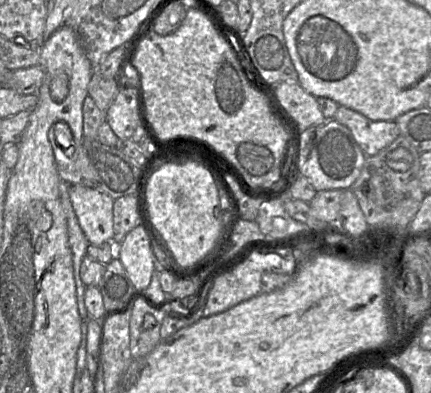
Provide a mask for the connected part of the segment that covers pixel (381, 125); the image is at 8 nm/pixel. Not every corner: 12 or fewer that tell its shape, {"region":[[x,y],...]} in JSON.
{"region":[[345,106],[334,119],[366,156],[400,135],[396,121],[373,121]]}

